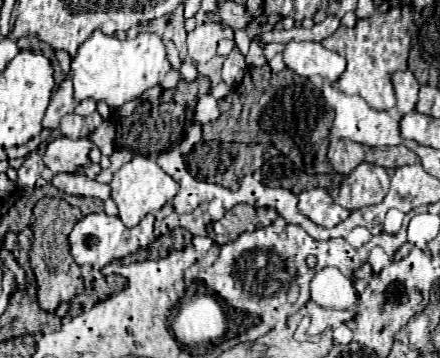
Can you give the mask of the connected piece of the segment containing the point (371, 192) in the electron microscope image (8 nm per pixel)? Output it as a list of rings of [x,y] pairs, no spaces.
[[[361,163],[357,165],[339,187],[331,189],[331,197],[341,207],[353,211],[367,205],[381,203],[389,191],[389,175],[383,167]]]

